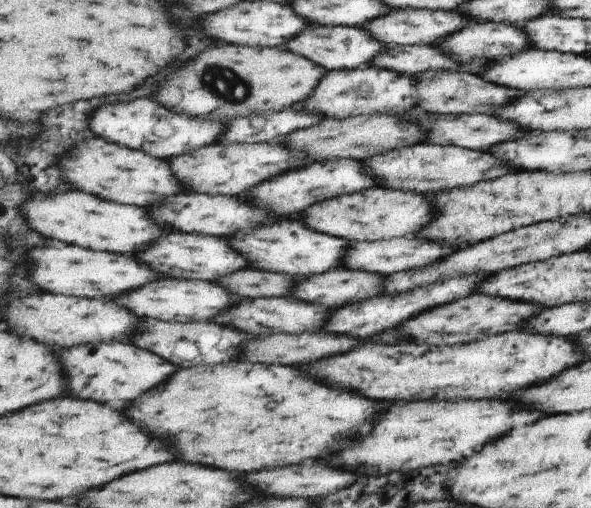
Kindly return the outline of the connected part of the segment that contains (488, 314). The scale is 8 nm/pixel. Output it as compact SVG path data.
M476 292L466 298L435 306L434 309L425 310L417 317L409 318L408 322L404 322L404 326L400 328L400 336L416 340L416 342L436 344L436 346L464 344L464 342L480 340L482 332L488 336L488 334L502 334L508 330L516 330L522 326L524 320L528 320L528 316L536 314L538 310L540 308L532 306L532 304L501 299L500 297L489 297Z

